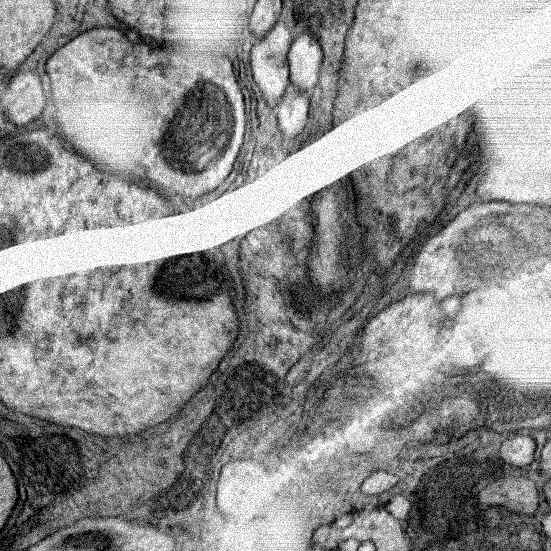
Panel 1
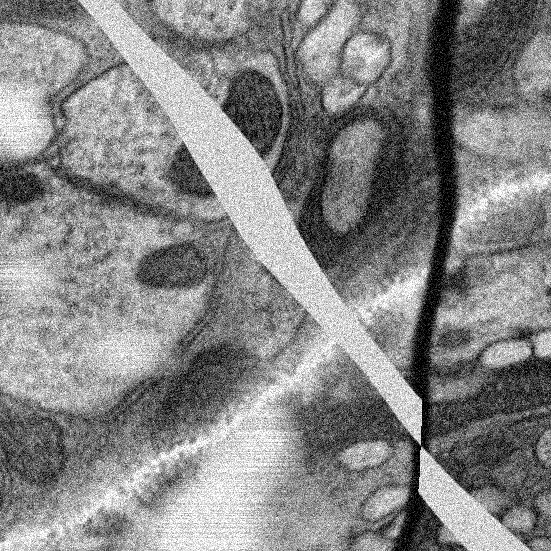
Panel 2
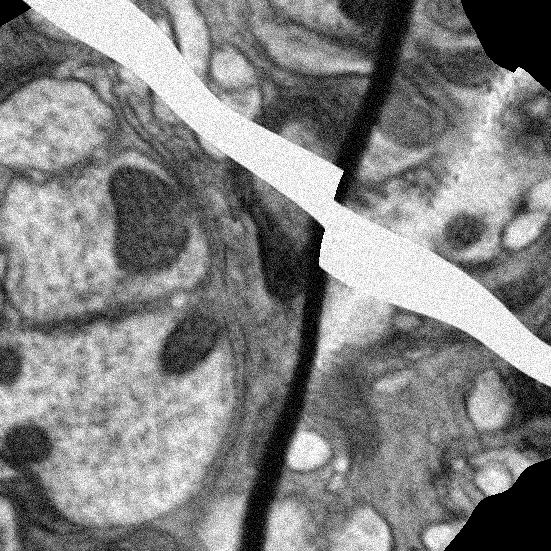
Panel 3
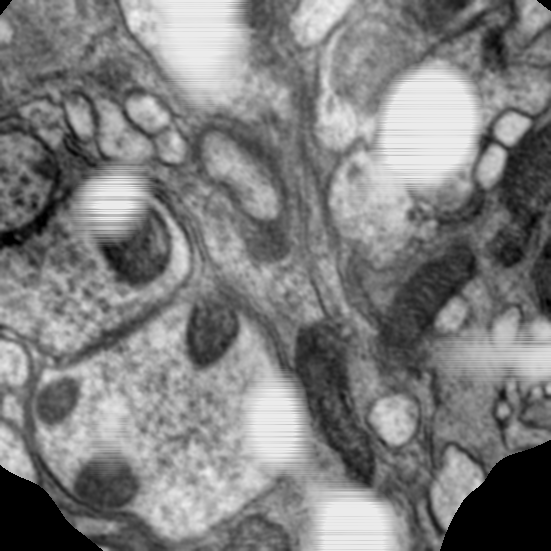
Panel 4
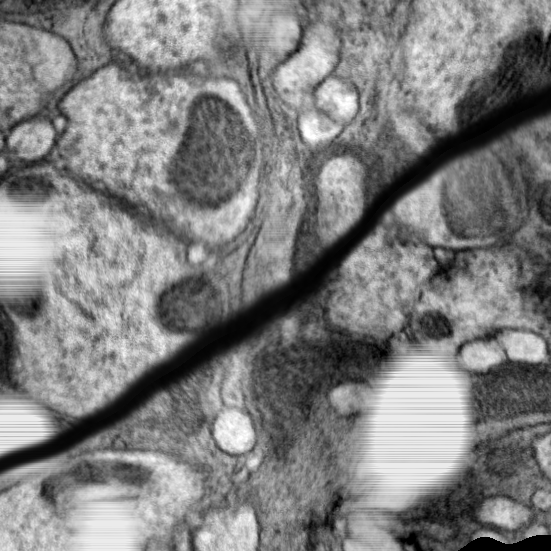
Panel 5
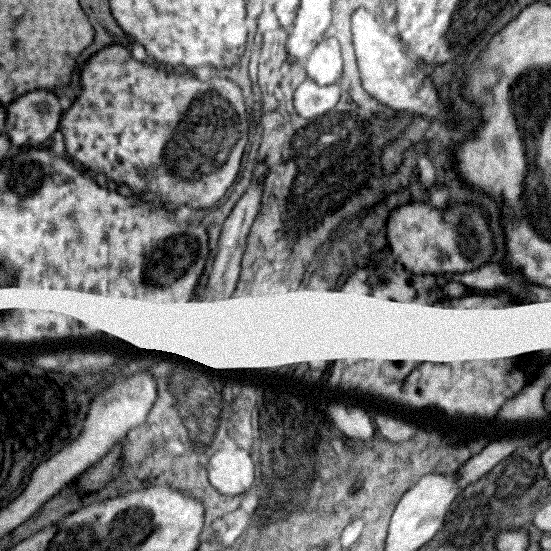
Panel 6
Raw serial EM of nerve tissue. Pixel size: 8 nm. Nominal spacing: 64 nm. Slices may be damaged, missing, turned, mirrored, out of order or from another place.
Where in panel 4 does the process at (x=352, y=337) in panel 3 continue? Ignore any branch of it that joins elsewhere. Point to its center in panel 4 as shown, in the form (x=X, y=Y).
(x=371, y=202)

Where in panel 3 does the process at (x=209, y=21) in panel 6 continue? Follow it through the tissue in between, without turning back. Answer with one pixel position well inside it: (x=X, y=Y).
(x=46, y=126)

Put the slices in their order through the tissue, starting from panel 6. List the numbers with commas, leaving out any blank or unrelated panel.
6, 3, 5, 2, 4, 1

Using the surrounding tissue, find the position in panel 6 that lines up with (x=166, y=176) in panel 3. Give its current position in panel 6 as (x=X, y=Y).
(x=246, y=111)

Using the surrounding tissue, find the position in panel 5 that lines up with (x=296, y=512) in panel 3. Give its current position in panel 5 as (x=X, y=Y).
(x=203, y=483)

